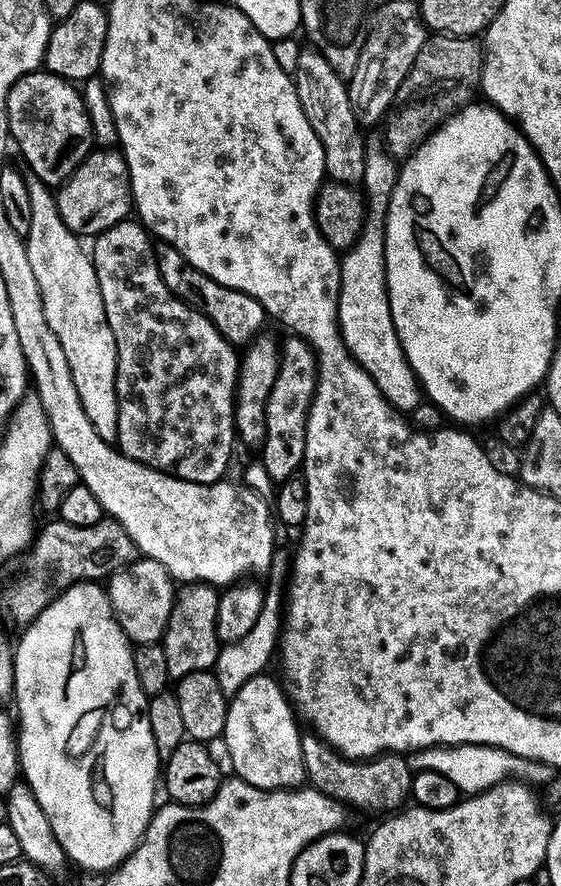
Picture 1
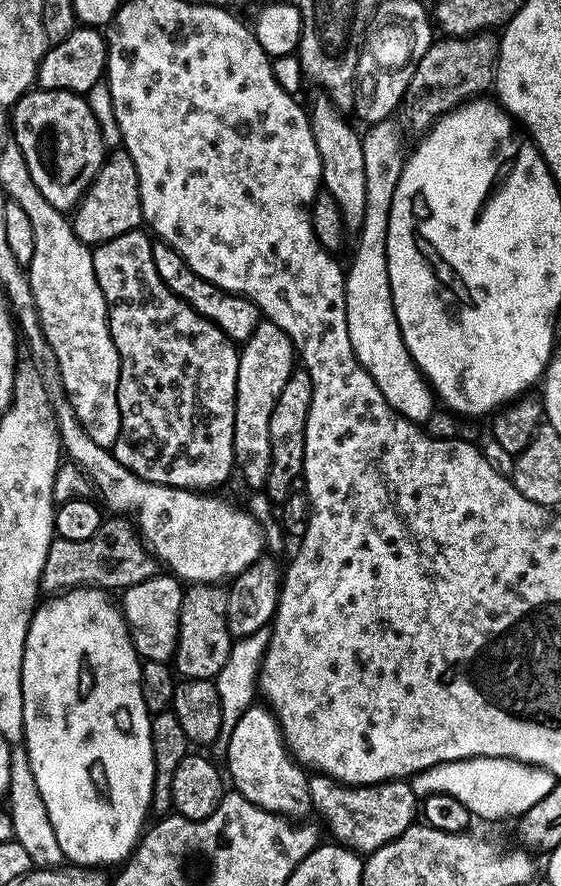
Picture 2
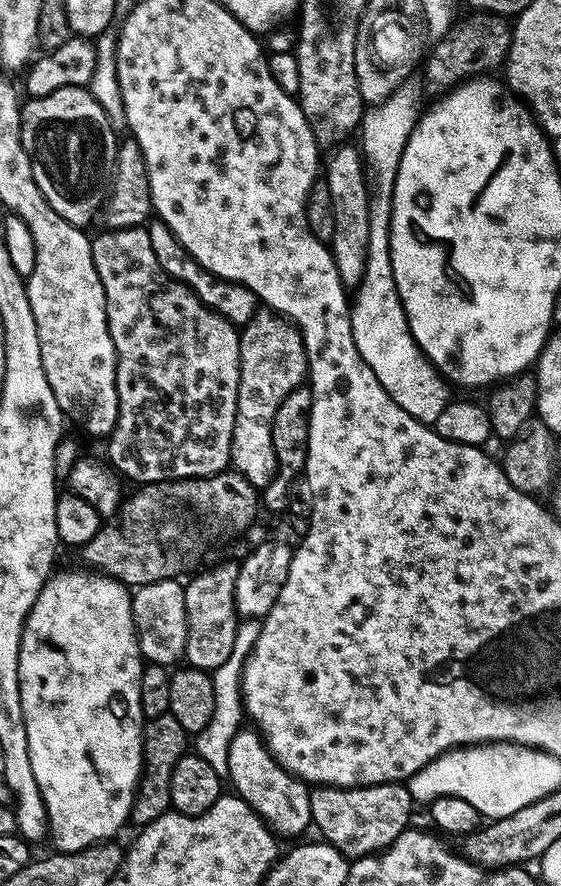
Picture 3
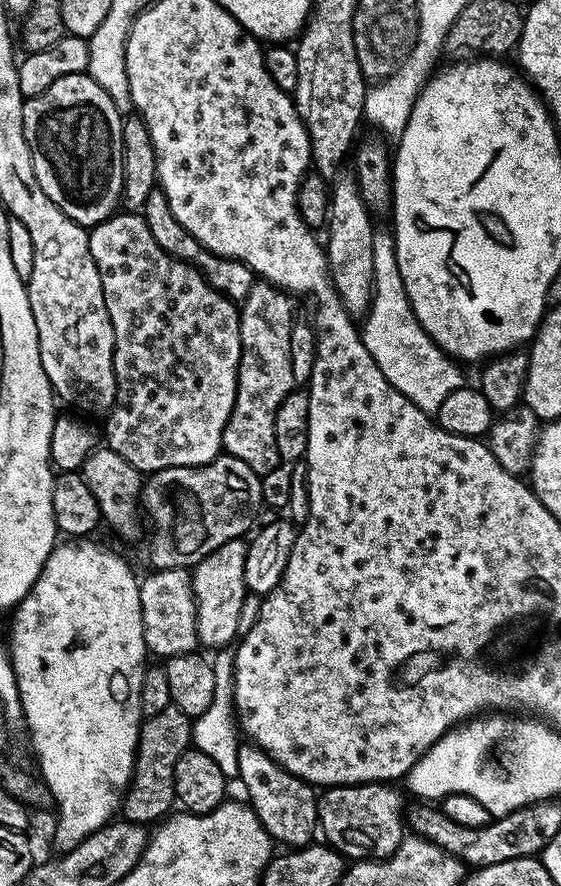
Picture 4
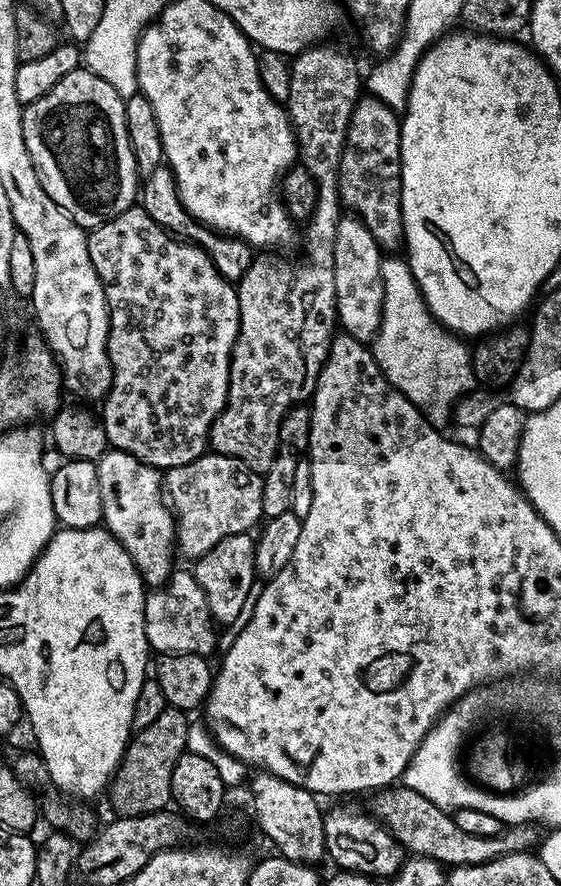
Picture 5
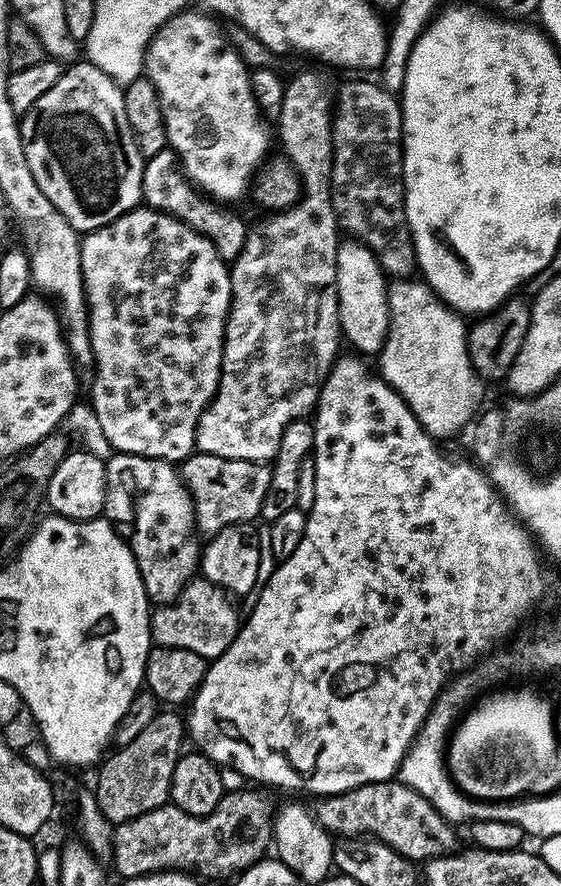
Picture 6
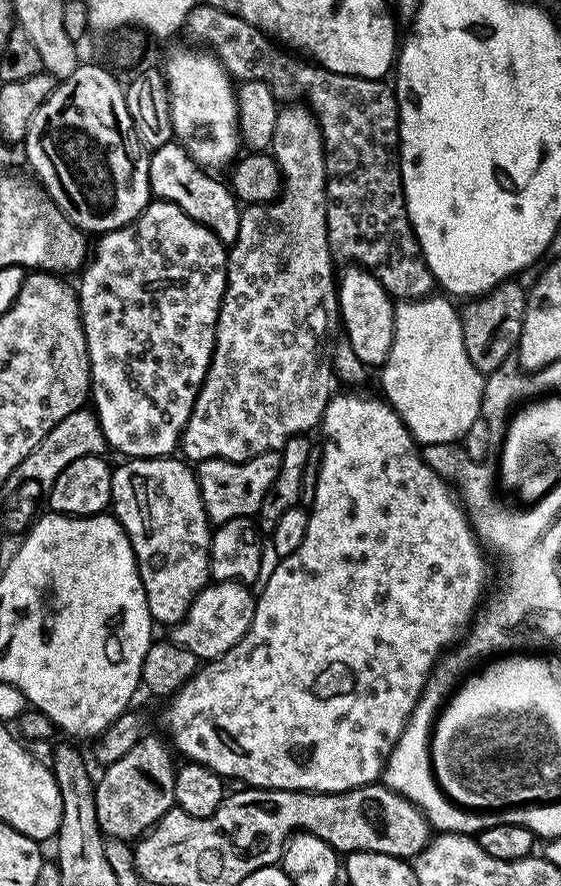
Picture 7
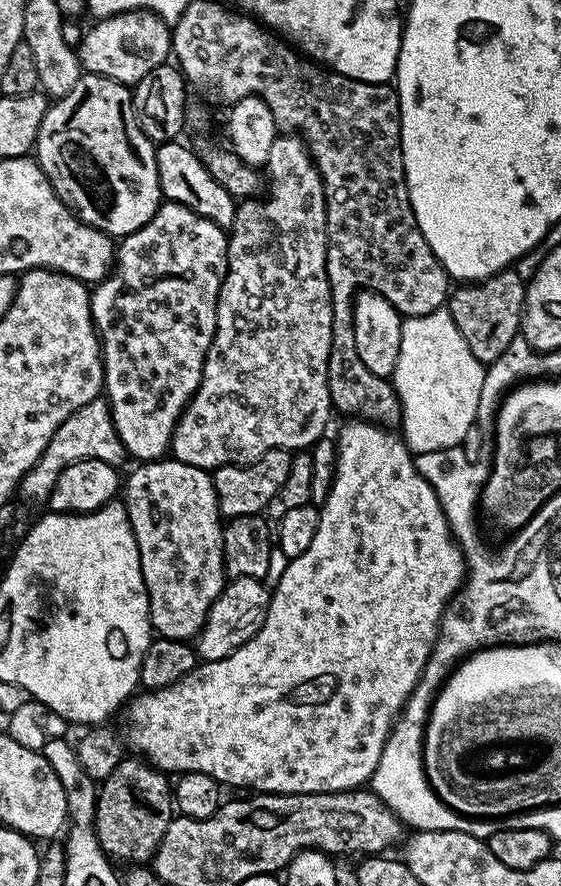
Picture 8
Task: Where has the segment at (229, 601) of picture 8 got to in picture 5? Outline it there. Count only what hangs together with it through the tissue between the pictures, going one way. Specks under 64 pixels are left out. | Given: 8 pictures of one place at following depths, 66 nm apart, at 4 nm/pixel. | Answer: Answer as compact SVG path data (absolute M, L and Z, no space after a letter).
M173 571L162 588L149 591L144 598L144 625L148 647L156 654L198 654L211 657L216 648L217 625L212 619L202 586L191 571Z

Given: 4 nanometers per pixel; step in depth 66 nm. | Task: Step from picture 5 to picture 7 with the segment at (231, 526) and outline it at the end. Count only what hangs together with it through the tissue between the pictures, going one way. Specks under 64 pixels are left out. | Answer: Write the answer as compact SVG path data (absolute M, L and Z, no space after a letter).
M273 450L255 456L253 460L202 460L195 465L196 481L200 487L206 514L213 525L230 522L230 518L255 517L262 502L274 486L280 470L280 452Z

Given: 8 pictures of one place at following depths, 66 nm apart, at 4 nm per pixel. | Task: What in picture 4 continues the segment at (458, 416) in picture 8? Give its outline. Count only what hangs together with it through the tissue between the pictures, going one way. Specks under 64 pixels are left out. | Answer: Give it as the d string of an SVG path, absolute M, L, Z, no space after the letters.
M373 231L372 249L374 291L372 306L362 324L364 345L382 370L382 374L401 395L414 402L414 406L418 406L421 411L436 414L449 394L465 387L466 380L460 373L461 365L447 352L441 350L418 322L412 303L408 300L402 274L398 270L393 233Z

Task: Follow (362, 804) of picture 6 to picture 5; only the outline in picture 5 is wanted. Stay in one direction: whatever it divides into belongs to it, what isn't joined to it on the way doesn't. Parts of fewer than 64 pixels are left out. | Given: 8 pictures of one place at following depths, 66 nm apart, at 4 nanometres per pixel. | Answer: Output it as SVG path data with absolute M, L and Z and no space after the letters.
M389 786L373 791L371 796L371 815L391 832L392 837L400 843L405 853L412 856L429 856L441 866L464 868L468 864L486 864L491 860L497 860L499 856L510 856L516 852L531 853L538 844L538 836L536 840L538 828L534 824L513 824L505 827L499 835L490 838L478 838L478 834L466 834L466 830L458 826L455 815L434 806L430 798L422 798L418 790Z

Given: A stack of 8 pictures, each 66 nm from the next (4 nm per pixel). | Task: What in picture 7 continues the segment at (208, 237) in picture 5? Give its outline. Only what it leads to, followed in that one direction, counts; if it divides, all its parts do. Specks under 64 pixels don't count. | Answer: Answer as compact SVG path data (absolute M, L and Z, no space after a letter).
M179 142L151 149L148 158L150 170L150 186L155 199L165 200L178 206L190 218L204 224L226 246L232 245L238 238L238 222L242 205L236 199L235 192L227 183L215 180L211 171L194 162L192 155Z

